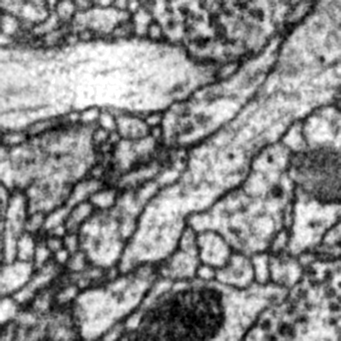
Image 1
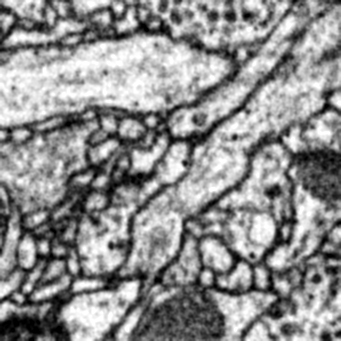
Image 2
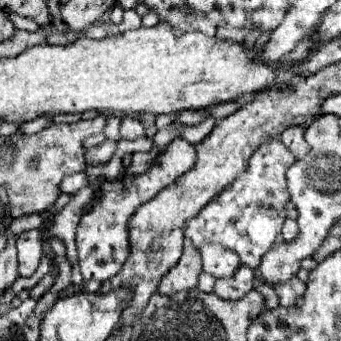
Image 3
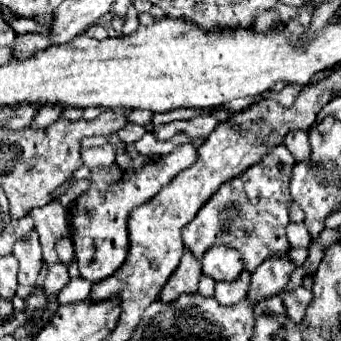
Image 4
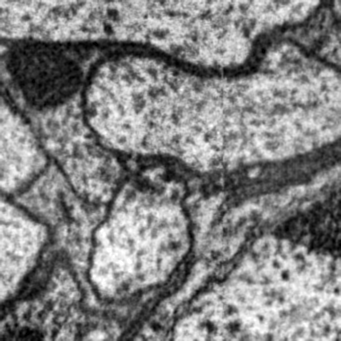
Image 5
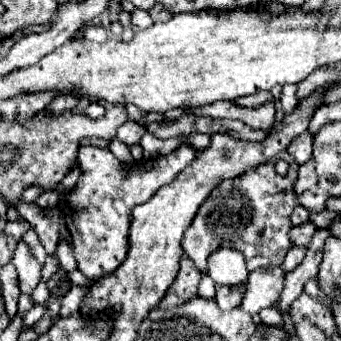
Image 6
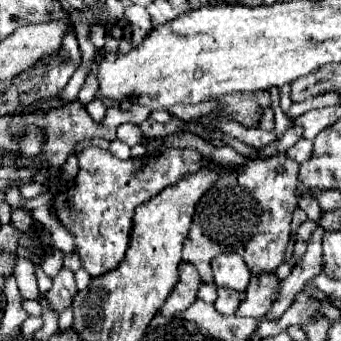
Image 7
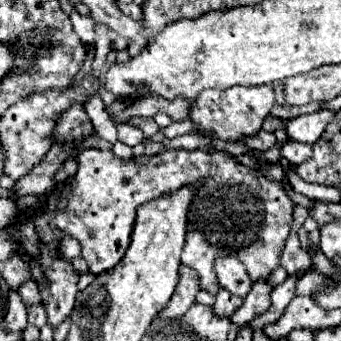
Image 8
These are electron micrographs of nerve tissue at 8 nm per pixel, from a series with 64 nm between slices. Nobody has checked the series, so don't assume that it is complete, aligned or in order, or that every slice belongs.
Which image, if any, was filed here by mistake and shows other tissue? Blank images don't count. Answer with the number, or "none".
5

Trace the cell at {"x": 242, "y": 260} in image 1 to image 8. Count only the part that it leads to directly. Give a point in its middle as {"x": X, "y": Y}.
{"x": 225, "y": 306}

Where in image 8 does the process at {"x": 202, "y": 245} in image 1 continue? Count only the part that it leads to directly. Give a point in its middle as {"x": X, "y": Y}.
{"x": 231, "y": 274}

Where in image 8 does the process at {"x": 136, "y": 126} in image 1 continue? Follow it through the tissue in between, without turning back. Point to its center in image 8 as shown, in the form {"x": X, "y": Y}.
{"x": 128, "y": 134}

